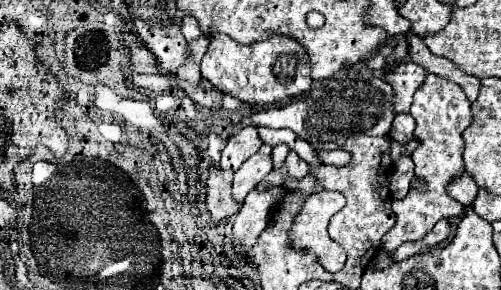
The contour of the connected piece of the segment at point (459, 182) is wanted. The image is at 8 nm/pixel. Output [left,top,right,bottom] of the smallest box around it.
[446,173,478,206]

